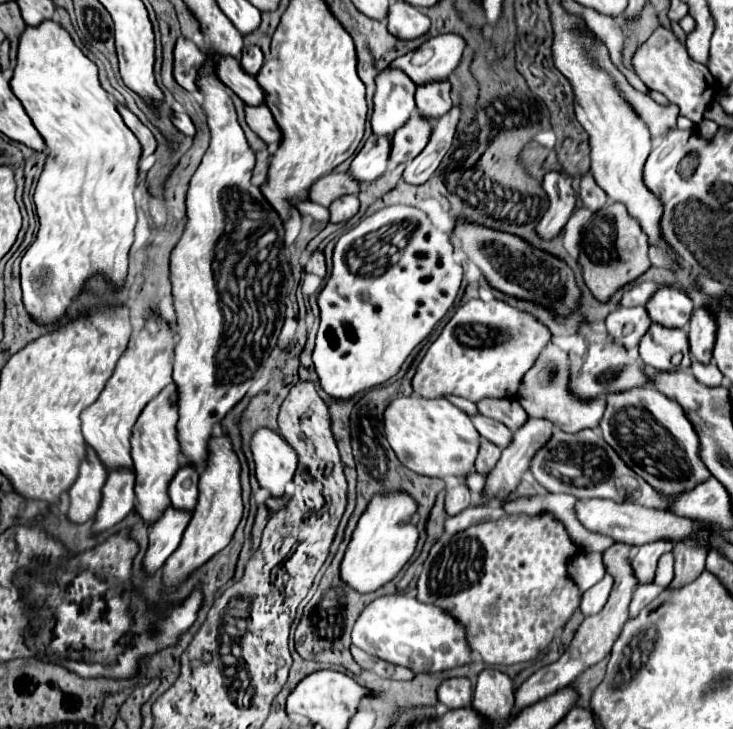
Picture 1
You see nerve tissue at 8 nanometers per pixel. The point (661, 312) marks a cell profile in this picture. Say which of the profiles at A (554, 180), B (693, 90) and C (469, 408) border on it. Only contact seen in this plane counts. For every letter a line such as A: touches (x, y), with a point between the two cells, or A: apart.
A: apart
B: apart
C: apart

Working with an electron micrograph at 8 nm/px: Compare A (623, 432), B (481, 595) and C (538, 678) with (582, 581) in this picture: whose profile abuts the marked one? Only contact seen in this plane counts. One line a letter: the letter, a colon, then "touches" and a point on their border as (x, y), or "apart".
A: apart
B: touches (568, 575)
C: touches (604, 563)

